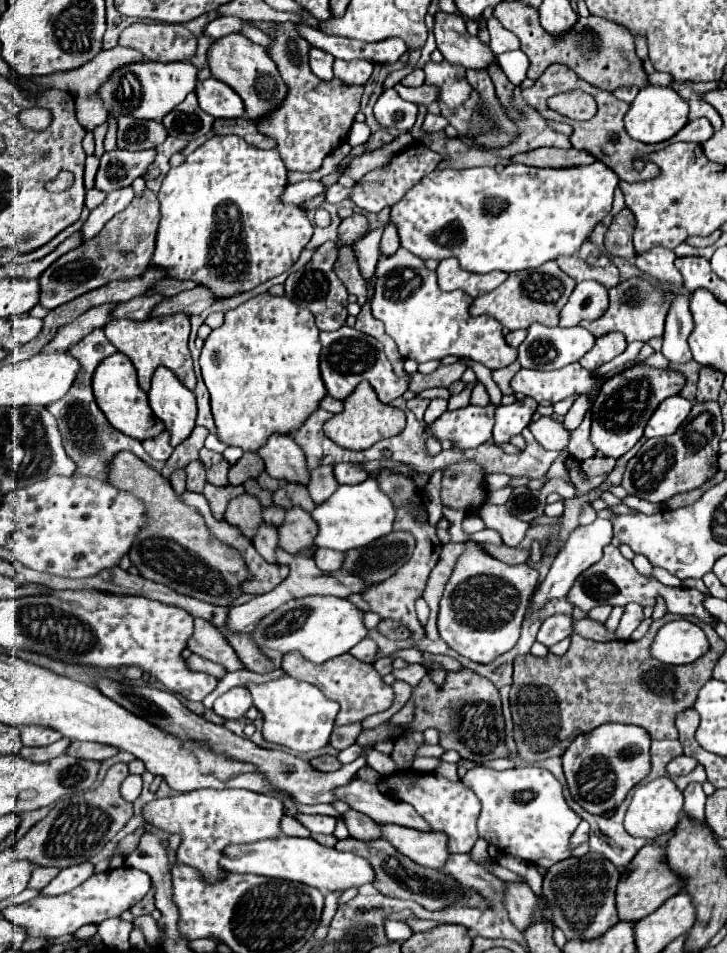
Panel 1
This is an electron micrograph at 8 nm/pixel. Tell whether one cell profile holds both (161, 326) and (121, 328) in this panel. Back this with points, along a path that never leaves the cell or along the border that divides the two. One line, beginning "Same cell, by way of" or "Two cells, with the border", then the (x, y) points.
Same cell, by way of (140, 329)

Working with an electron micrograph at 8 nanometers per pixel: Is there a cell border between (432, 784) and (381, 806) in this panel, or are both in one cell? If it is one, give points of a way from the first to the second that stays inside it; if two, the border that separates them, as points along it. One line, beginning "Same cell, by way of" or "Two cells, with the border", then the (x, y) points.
Two cells, with the border (377, 784), (382, 795), (399, 802), (409, 803), (409, 806), (412, 806), (413, 810), (416, 810), (416, 813), (421, 815), (433, 830)

